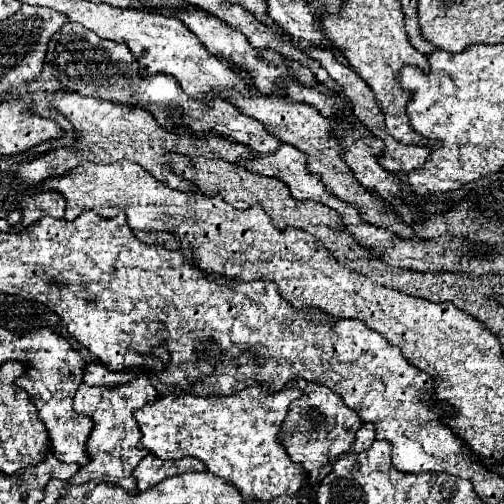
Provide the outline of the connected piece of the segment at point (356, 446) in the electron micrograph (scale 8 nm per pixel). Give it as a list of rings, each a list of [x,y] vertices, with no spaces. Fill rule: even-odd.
[[[364,424],[358,432],[356,432],[356,440],[354,444],[350,446],[350,454],[356,454],[356,452],[362,452],[366,448],[370,448],[374,442],[374,424]]]

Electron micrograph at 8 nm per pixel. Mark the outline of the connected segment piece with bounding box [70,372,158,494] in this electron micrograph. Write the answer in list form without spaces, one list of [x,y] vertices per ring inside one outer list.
[[[146,372],[138,374],[132,382],[118,388],[90,388],[86,384],[80,384],[74,396],[74,410],[80,416],[90,416],[94,422],[94,428],[86,446],[86,452],[90,452],[90,462],[80,466],[80,470],[72,476],[70,484],[86,484],[90,480],[102,480],[102,482],[120,486],[126,492],[138,494],[132,472],[138,466],[138,462],[150,452],[138,446],[140,432],[138,432],[138,422],[134,420],[134,412],[142,408],[144,404],[154,402],[156,396],[158,392],[150,384],[150,378]]]

